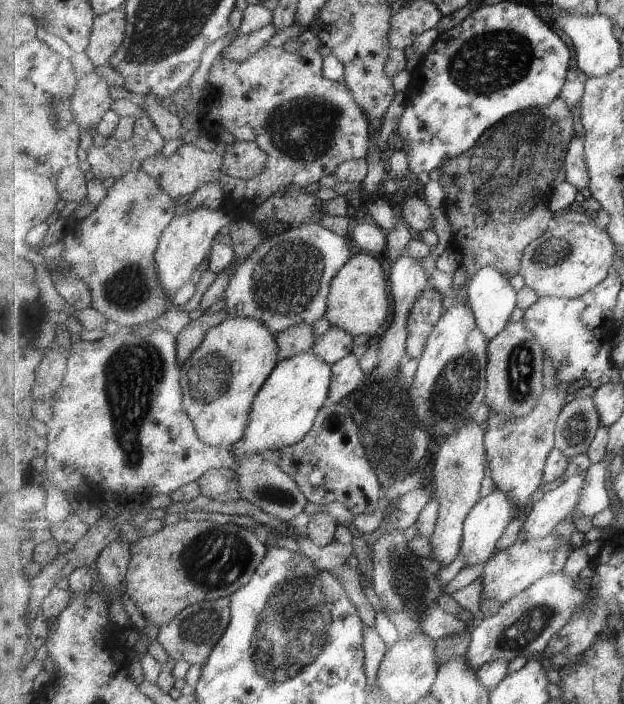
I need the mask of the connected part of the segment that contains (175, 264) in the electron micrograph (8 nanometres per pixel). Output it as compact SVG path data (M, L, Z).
M201 207L194 211L187 211L178 218L174 218L169 226L162 232L162 238L155 253L156 270L163 290L170 298L177 296L177 292L190 282L195 270L209 258L217 234L223 226L232 222L231 218L221 210L209 210Z

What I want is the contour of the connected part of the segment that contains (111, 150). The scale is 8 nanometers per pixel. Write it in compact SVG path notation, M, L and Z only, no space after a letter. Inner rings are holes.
M143 114L136 119L133 135L129 139L122 141L111 137L106 140L104 145L91 145L87 149L86 160L90 164L91 172L101 181L107 180L109 176L120 178L130 171L141 169L144 160L150 156L159 155L165 144L167 141L159 132L153 119L149 115Z

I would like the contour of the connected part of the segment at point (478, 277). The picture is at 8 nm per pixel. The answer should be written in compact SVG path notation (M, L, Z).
M485 266L468 283L468 301L479 328L489 340L507 328L513 310L518 307L518 292L491 266Z

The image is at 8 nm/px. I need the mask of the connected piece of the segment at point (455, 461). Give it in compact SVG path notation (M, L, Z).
M474 421L468 422L445 440L434 460L433 496L439 502L439 511L434 532L429 537L432 547L430 558L441 564L441 567L449 566L459 556L467 515L483 498L483 480L489 475L485 433L483 426L477 426Z

